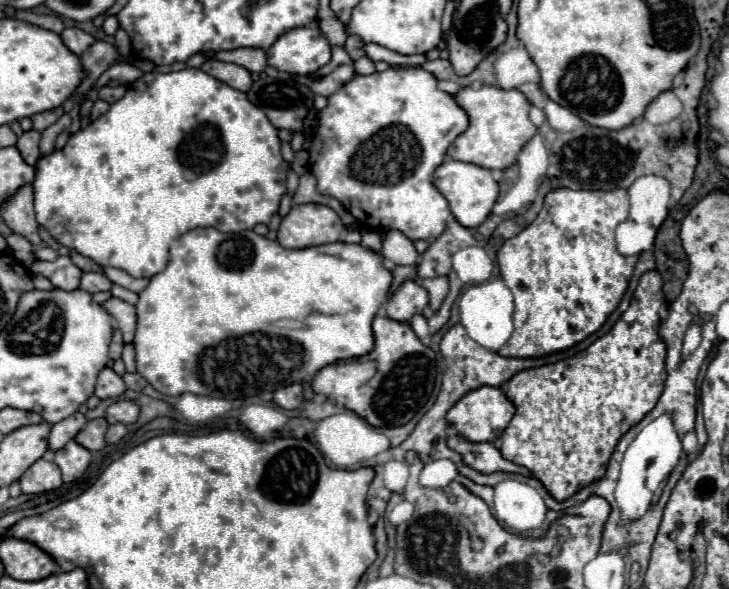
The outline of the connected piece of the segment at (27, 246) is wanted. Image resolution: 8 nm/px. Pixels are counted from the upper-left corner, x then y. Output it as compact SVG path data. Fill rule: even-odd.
M12 234L6 238L10 248L12 248L12 254L16 260L20 260L22 264L30 266L32 262L36 262L36 256L34 256L34 246L20 234Z

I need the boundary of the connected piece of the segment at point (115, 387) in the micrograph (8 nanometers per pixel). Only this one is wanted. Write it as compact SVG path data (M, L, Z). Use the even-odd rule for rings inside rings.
M104 368L98 376L96 384L96 396L98 398L118 398L126 392L122 376L118 376L112 368Z

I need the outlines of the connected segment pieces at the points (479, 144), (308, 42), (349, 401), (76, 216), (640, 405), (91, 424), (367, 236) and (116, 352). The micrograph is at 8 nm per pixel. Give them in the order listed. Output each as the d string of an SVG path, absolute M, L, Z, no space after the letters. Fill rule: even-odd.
M482 86L480 90L464 88L454 94L456 102L468 112L470 126L462 132L450 146L448 156L462 162L472 162L476 166L488 170L506 170L512 166L524 148L524 144L538 132L538 128L530 122L530 102L518 90L502 90L496 86Z
M294 28L268 50L268 64L290 74L312 74L332 60L332 46L320 28Z
M378 316L374 318L372 328L376 346L370 356L354 362L328 364L314 376L312 390L356 412L372 426L404 426L414 418L414 414L426 404L432 394L436 354L418 340L414 330L406 322Z
M184 68L178 72L150 72L138 78L126 92L124 98L114 102L110 110L94 120L90 126L82 128L80 132L72 134L70 140L62 150L56 150L44 158L38 160L36 164L36 178L34 178L34 210L38 224L42 224L58 242L62 242L68 248L76 248L82 256L92 258L100 266L116 266L126 270L128 274L136 278L150 278L164 270L168 264L168 246L182 234L194 228L204 228L212 226L220 232L240 232L240 230L250 230L256 224L268 224L270 218L278 212L280 198L286 192L286 174L288 174L288 162L282 158L280 152L280 138L278 138L278 128L268 122L268 116L258 108L248 102L246 94L240 90L232 90L230 86L224 86L224 82L212 78L210 74L202 72L200 68ZM204 124L212 124L214 128L214 142L208 144L196 144L194 132L198 128L206 128Z
M656 270L646 272L634 292L634 304L630 302L628 310L608 334L594 340L578 356L522 370L508 382L506 398L516 406L516 414L500 436L500 454L510 462L528 468L530 474L538 478L558 502L576 494L580 486L588 486L588 482L596 482L606 474L608 460L618 440L656 406L662 394L666 382L666 346L658 336L658 306L662 304L658 300L660 292L662 276Z
M94 418L94 420L88 420L86 426L78 432L78 436L74 438L80 446L88 448L88 450L102 450L104 448L104 434L106 434L106 428L108 428L108 422L104 418Z
M366 229L362 231L362 240L361 244L375 252L380 252L382 248L382 235L380 232L375 230Z
M114 330L114 338L112 338L112 344L110 344L110 358L118 360L120 354L122 354L122 348L124 348L122 334L120 334L120 330Z

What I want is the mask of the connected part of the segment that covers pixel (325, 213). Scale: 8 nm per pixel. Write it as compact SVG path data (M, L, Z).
M298 204L278 228L278 242L284 248L310 248L340 238L344 224L340 216L320 204Z

